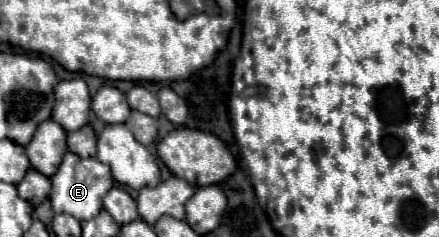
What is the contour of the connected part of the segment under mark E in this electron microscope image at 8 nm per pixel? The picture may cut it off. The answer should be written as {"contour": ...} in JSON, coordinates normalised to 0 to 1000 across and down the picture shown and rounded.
{"contour":[[[162,637],[148,646],[148,671],[139,688],[139,705],[130,713],[130,730],[116,747],[116,865],[125,899],[157,899],[180,932],[194,924],[212,924],[212,907],[226,907],[230,873],[235,873],[235,823],[262,781],[248,705],[239,705],[230,679],[221,679],[216,662],[180,662]]]}

